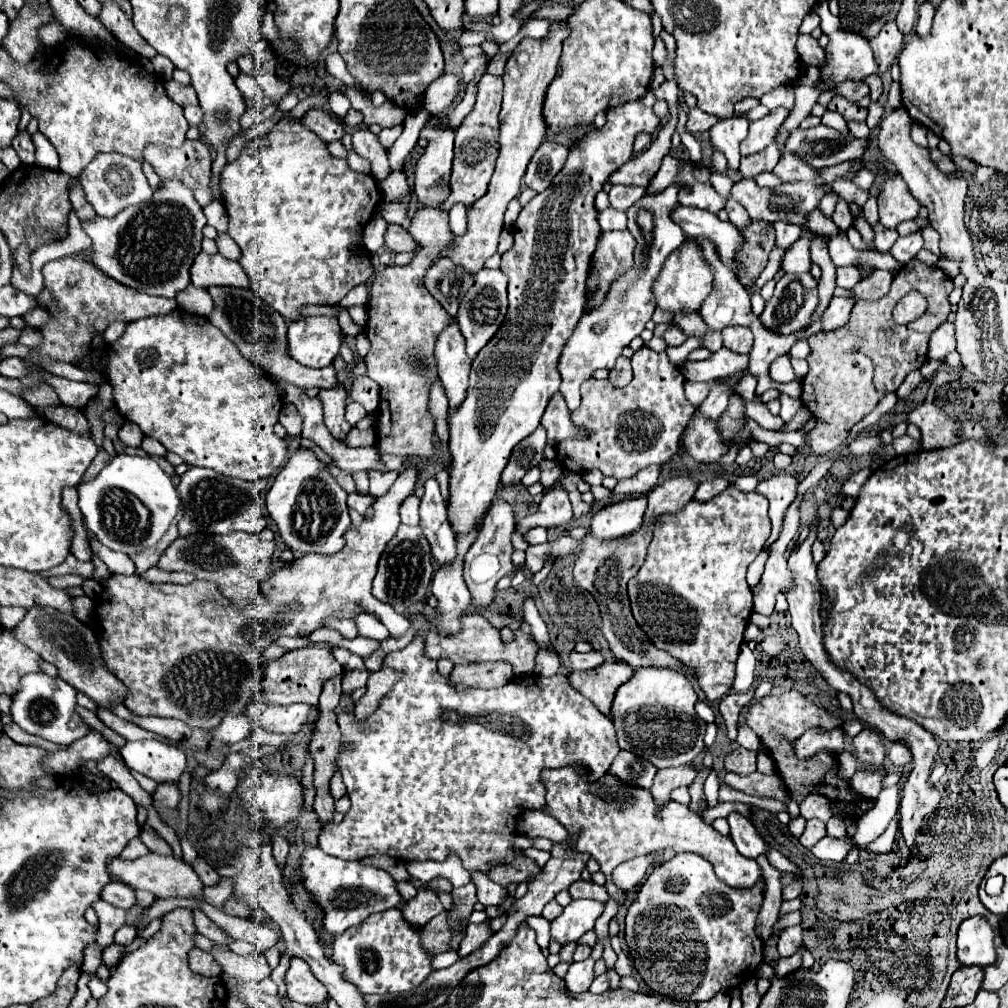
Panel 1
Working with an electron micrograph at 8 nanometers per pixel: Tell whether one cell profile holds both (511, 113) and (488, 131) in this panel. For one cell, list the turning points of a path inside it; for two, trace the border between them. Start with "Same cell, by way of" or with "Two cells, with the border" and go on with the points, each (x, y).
Two cells, with the border (488, 186), (492, 174), (495, 170), (496, 160), (499, 156), (499, 117), (500, 112), (502, 111), (504, 93), (504, 81), (502, 78)

